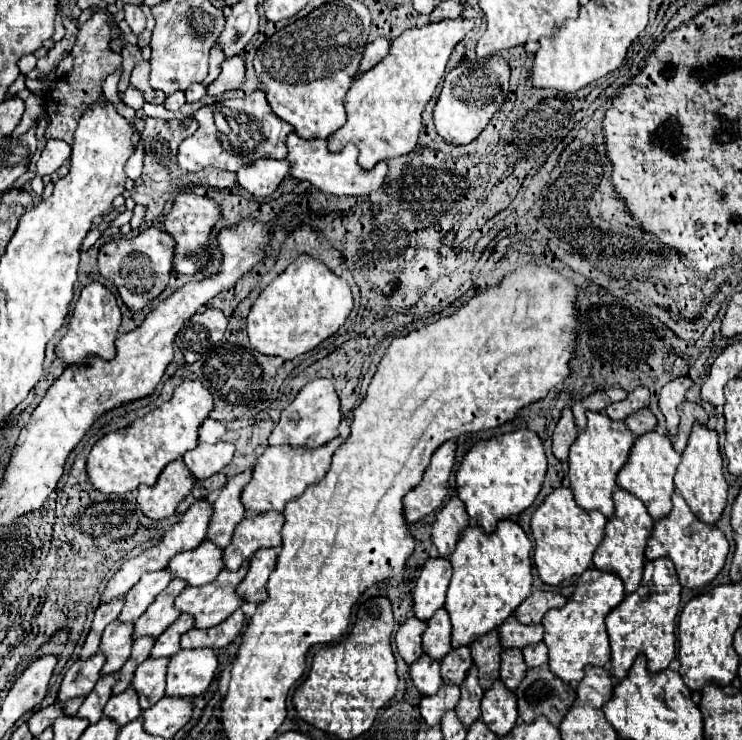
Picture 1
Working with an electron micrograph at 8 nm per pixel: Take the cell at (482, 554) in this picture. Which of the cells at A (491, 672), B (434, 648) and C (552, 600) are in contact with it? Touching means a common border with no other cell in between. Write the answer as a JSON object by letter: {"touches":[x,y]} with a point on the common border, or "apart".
{"A":{"touches":[481,636]},"B":{"touches":[450,624]},"C":{"touches":[522,602]}}

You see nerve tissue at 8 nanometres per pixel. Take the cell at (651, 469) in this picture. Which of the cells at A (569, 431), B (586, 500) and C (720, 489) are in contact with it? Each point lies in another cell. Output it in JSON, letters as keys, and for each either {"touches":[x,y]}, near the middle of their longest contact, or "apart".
{"A":"apart","B":{"touches":[626,463]},"C":{"touches":[675,473]}}

